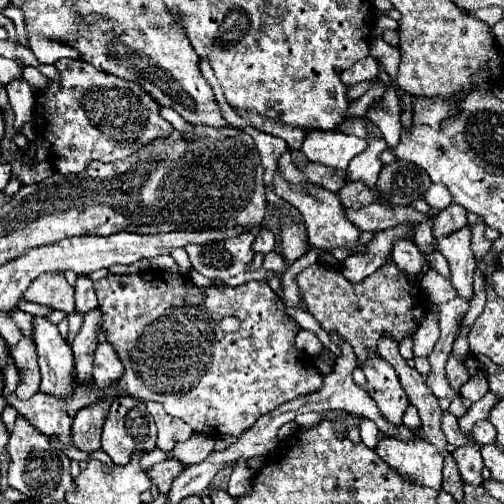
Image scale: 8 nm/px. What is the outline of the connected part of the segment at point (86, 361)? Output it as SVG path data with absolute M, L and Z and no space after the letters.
M94 309L90 315L86 315L84 325L72 343L78 383L86 383L88 387L92 385L90 383L92 381L92 363L94 363L94 349L98 345L100 323L102 323L102 313L98 309Z

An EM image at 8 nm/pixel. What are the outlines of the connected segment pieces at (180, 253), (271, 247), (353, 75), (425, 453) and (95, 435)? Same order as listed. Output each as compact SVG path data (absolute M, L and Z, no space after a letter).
M184 248L175 249L172 251L171 256L183 273L190 273L193 271L193 267Z
M260 227L258 231L256 231L256 239L254 239L254 245L252 245L252 249L254 249L254 253L270 253L270 251L276 251L276 235L270 231L270 229L266 229L266 227Z
M366 57L366 59L360 59L352 69L346 69L340 73L340 79L342 83L348 87L348 85L356 85L360 81L370 81L370 79L376 79L378 77L378 61L374 57Z
M414 431L418 435L416 441L400 441L394 437L380 437L376 453L404 479L410 479L416 485L422 487L432 487L440 491L442 487L442 455L422 437L420 431Z
M100 399L92 405L82 407L72 423L72 445L80 451L96 451L100 449L100 435L104 421L108 417L106 409L110 409L106 399Z

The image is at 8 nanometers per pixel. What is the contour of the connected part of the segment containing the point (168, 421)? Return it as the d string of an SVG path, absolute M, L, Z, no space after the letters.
M146 401L146 407L148 407L148 411L154 417L156 427L158 427L156 447L160 451L170 453L178 441L186 441L194 433L182 419L174 419L174 417L166 415L162 405L158 405L154 401Z

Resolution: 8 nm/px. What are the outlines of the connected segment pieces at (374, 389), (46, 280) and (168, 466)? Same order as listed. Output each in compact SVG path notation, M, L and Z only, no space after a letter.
M370 355L370 359L364 363L362 369L368 379L366 393L376 401L382 417L388 423L400 427L404 411L408 407L408 399L406 393L402 391L398 375L390 367L390 363L386 363L378 355Z
M44 273L24 291L22 299L38 305L46 305L50 309L60 309L66 315L74 311L74 289L68 285L64 275Z
M166 459L162 463L152 465L146 473L148 473L150 481L158 487L158 491L166 493L166 491L170 491L170 483L174 481L174 475L178 475L184 469L186 469L186 465L180 463L178 459Z

